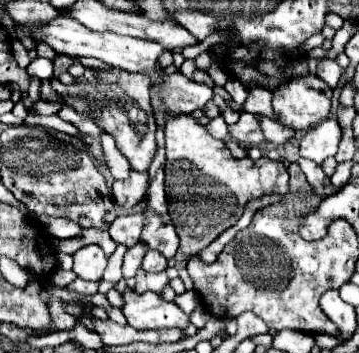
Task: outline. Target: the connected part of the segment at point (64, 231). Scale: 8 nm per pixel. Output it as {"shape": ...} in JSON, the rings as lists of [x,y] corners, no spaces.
{"shape":[[[43,217],[41,219],[45,229],[51,231],[55,237],[81,237],[81,227],[69,219],[51,219],[51,217]]]}

